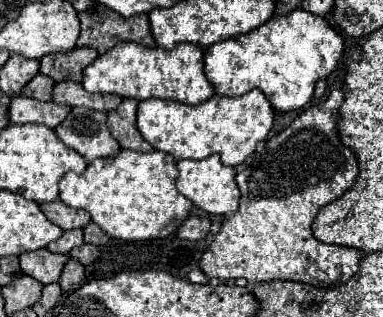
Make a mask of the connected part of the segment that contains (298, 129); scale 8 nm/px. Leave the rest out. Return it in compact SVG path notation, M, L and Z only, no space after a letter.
M337 87L325 101L301 111L287 129L263 141L245 161L245 169L235 175L241 191L239 209L223 221L199 261L209 279L243 277L249 283L281 279L339 285L357 273L363 255L359 249L325 245L311 233L317 211L345 193L359 173L353 151L337 135L341 101L343 91Z

